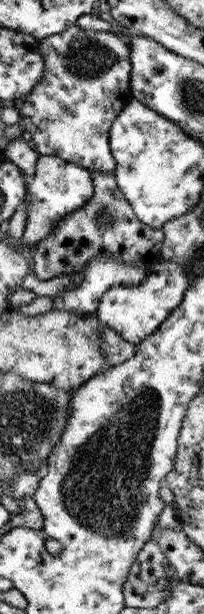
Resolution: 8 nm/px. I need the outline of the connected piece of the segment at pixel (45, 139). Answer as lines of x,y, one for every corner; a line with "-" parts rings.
76,23
59,34
41,39
41,53
45,59
42,79
29,93
19,108
19,124
31,134
35,152
41,156
56,156
68,163
99,171
113,173
116,161
109,145
110,126
119,110
133,100
130,89
130,47
110,31
83,30

